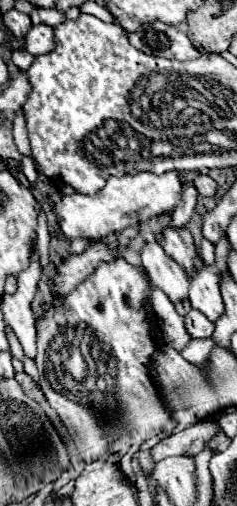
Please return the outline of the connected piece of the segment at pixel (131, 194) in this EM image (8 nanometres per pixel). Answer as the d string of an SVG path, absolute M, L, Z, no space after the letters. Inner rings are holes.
M171 171L165 175L155 173L135 173L135 175L123 175L123 177L109 177L107 185L93 193L73 193L73 195L61 195L55 205L51 205L53 213L59 221L59 231L67 239L101 239L111 233L121 233L123 229L135 225L137 221L143 221L151 215L167 213L177 207L181 199L181 173Z

